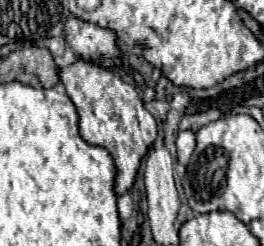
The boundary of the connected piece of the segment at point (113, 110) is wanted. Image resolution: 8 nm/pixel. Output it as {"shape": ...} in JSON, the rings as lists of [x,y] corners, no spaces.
{"shape":[[[76,60],[72,66],[60,68],[60,80],[66,86],[66,94],[74,102],[80,116],[80,136],[90,144],[100,144],[110,150],[116,166],[116,196],[122,196],[134,186],[140,160],[154,144],[158,136],[158,126],[154,116],[144,108],[142,98],[136,88],[124,82],[118,74],[98,68],[90,62]]]}

